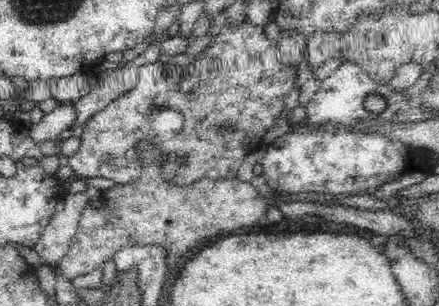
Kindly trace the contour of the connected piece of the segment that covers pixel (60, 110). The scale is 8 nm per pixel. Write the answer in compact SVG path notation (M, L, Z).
M66 101L65 105L54 108L43 116L38 124L29 126L29 137L36 143L55 141L62 130L71 129L76 120L75 105L72 101Z

